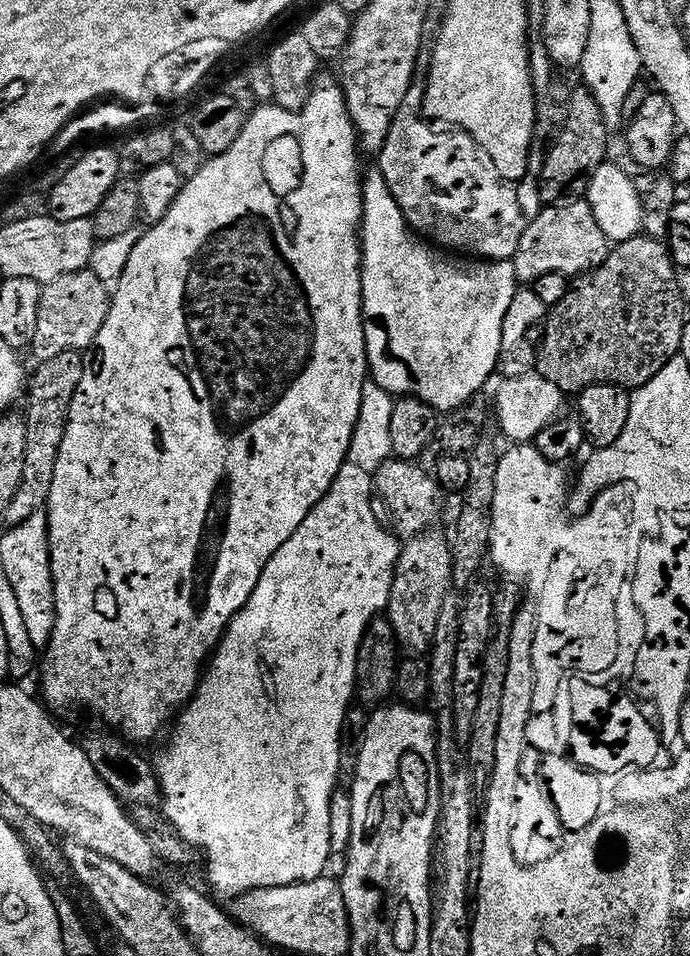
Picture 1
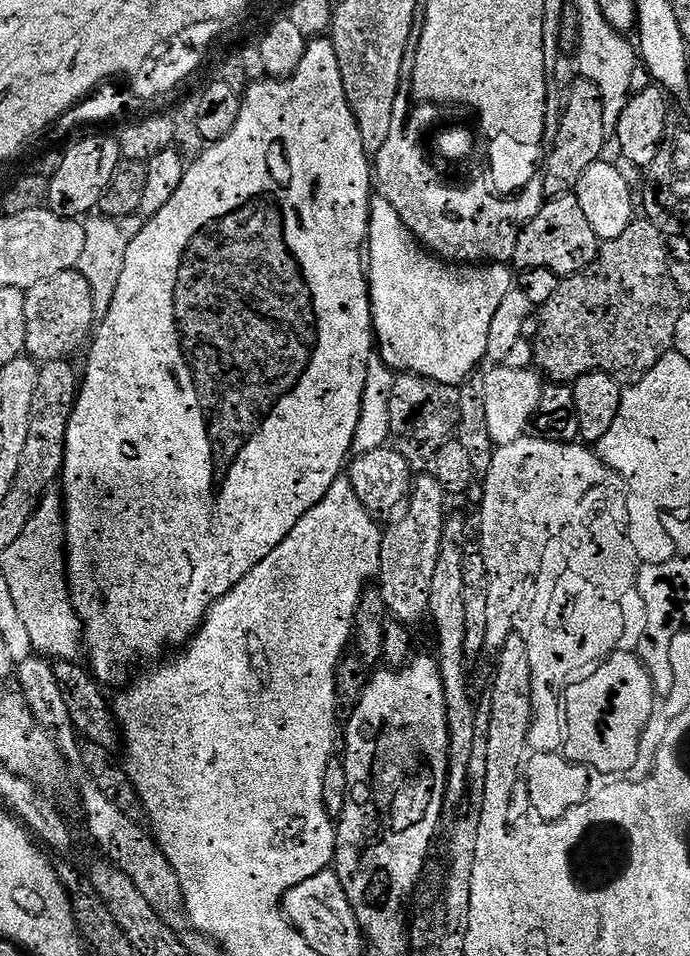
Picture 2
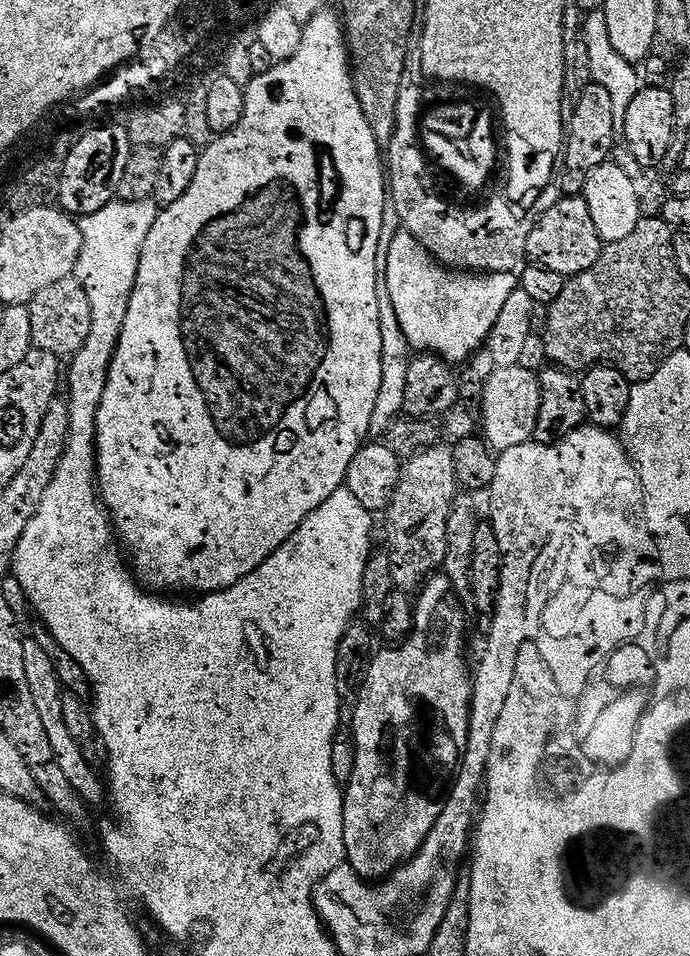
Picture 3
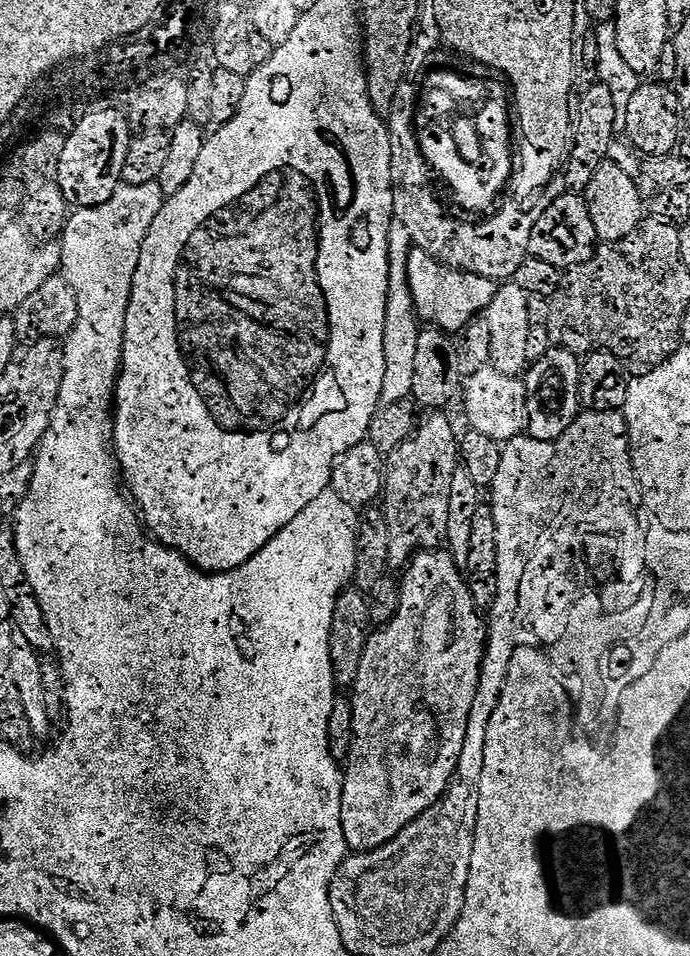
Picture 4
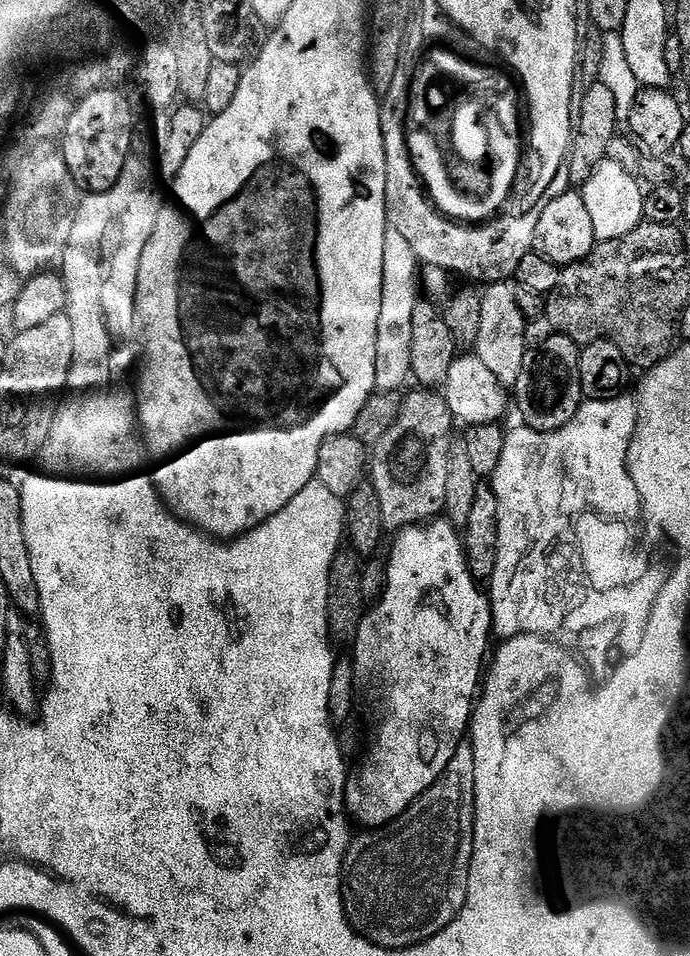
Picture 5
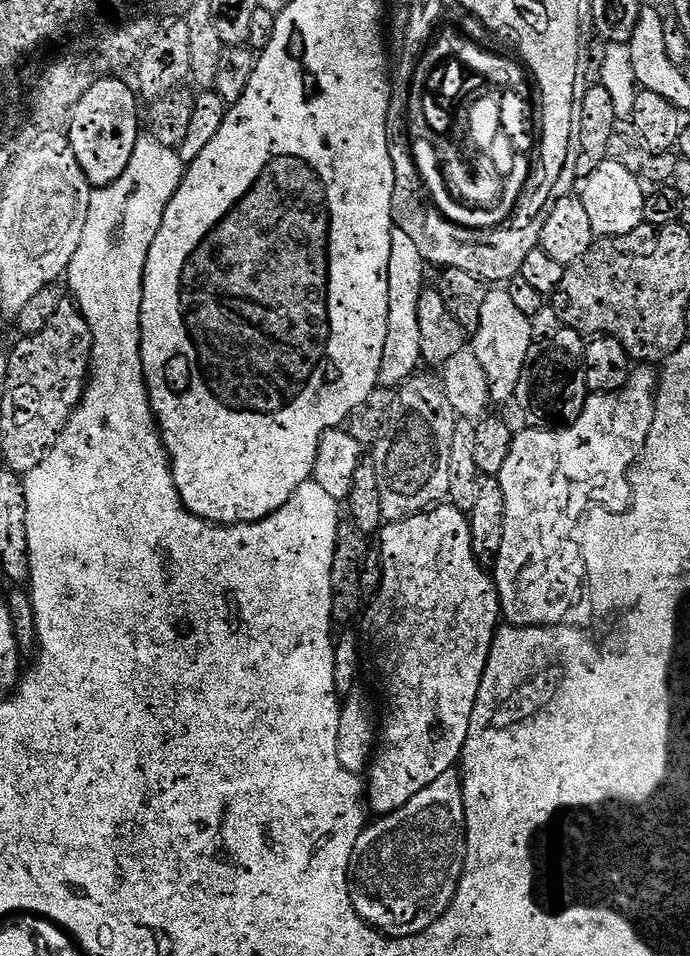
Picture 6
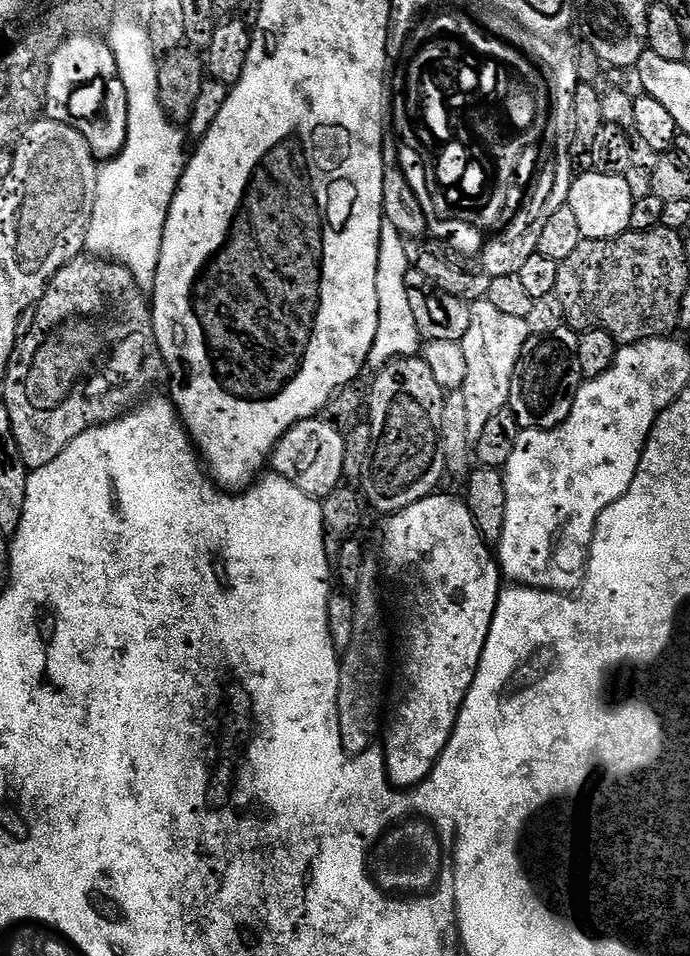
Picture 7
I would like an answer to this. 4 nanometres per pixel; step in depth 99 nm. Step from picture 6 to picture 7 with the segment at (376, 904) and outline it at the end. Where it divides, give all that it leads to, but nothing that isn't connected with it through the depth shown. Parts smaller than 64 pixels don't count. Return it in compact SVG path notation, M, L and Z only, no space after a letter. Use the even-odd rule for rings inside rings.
M424 818L408 819L389 828L374 845L376 861L373 864L371 861L370 868L374 873L375 883L388 894L408 894L404 892L424 894L435 889L441 879L440 840L436 837L435 830L431 828L433 825Z

